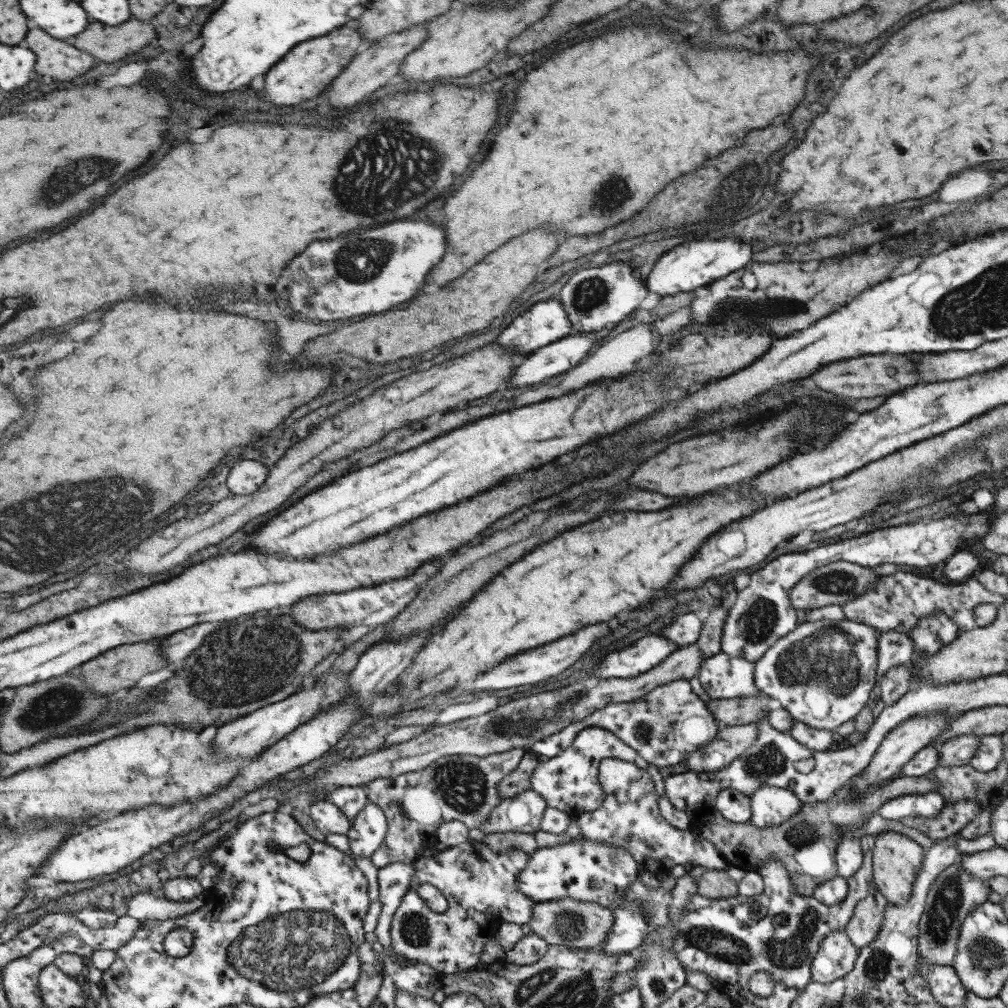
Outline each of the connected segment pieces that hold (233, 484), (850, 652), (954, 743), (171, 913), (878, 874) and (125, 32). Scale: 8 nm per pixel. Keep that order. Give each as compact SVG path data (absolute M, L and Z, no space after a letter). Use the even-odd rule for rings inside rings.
M243 460L237 464L229 474L229 488L232 495L248 495L257 492L261 484L269 478L270 470L263 462L257 460Z
M843 619L837 621L819 620L799 624L795 630L780 636L760 660L753 663L753 682L762 694L775 698L792 716L815 730L833 731L839 725L852 721L864 707L869 692L875 685L874 674L877 667L877 644L881 632L873 627L853 623Z
M963 734L938 744L938 766L967 765L974 755L978 738L977 735Z
M140 892L127 902L127 915L140 921L147 919L175 920L183 918L192 912L197 912L205 906L207 895L201 894L190 901L172 901L157 896L152 892Z
M885 831L874 837L873 848L870 850L872 880L889 904L903 906L910 899L913 883L924 859L924 851L925 848L901 833Z
M131 18L111 28L101 22L91 24L81 36L76 36L70 41L83 52L89 52L99 60L117 62L133 52L139 52L153 38L155 34L151 34L150 21Z

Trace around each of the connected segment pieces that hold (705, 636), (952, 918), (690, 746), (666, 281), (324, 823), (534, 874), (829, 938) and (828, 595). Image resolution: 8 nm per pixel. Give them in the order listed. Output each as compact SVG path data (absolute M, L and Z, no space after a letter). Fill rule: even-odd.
M724 605L710 608L699 636L694 642L699 647L703 660L720 652L721 628L725 624L727 614L729 614L729 610L727 611Z
M954 863L941 870L932 880L926 894L923 912L918 922L918 963L912 975L926 976L929 965L952 966L958 928L976 906L987 901L989 885L984 880L965 872L959 864Z
M675 680L664 686L656 687L636 700L623 703L609 703L593 711L579 722L565 726L561 732L555 732L530 747L547 759L557 756L567 748L577 732L583 728L596 727L611 733L623 744L632 748L643 760L656 767L677 765L689 752L696 751L718 734L719 723L710 714L706 703L697 698L687 680Z
M737 238L691 240L663 253L645 277L644 285L647 292L655 292L659 296L690 290L697 291L700 286L709 286L713 281L743 268L749 262L751 254L749 243L737 240Z
M330 800L315 803L310 809L310 815L327 836L346 835L353 824L349 817Z
M577 837L555 846L537 847L528 855L516 885L518 891L534 903L567 897L579 902L595 902L612 911L620 906L626 888L636 882L640 870L627 849Z
M843 930L826 934L809 962L810 980L821 984L836 981L852 969L857 955L858 949L849 942Z
M838 560L837 562L831 562L825 566L820 566L815 570L809 572L795 587L789 588L788 600L793 610L811 610L816 608L825 607L828 605L843 605L848 601L855 599L869 589L869 586L873 585L880 577L870 568L859 566L845 562L844 560Z

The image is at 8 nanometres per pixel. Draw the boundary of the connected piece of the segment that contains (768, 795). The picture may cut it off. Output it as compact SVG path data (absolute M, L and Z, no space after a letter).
M762 786L749 796L749 825L769 828L783 824L802 807L802 802L789 790Z

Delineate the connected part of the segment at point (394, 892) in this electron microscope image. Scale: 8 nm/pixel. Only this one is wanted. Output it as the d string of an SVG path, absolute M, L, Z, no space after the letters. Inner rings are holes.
M397 862L390 864L386 868L379 869L378 874L382 913L374 932L378 936L378 945L384 946L386 952L397 962L408 962L408 958L395 954L390 928L393 917L399 910L403 897L409 890L413 872L415 872L414 864Z

